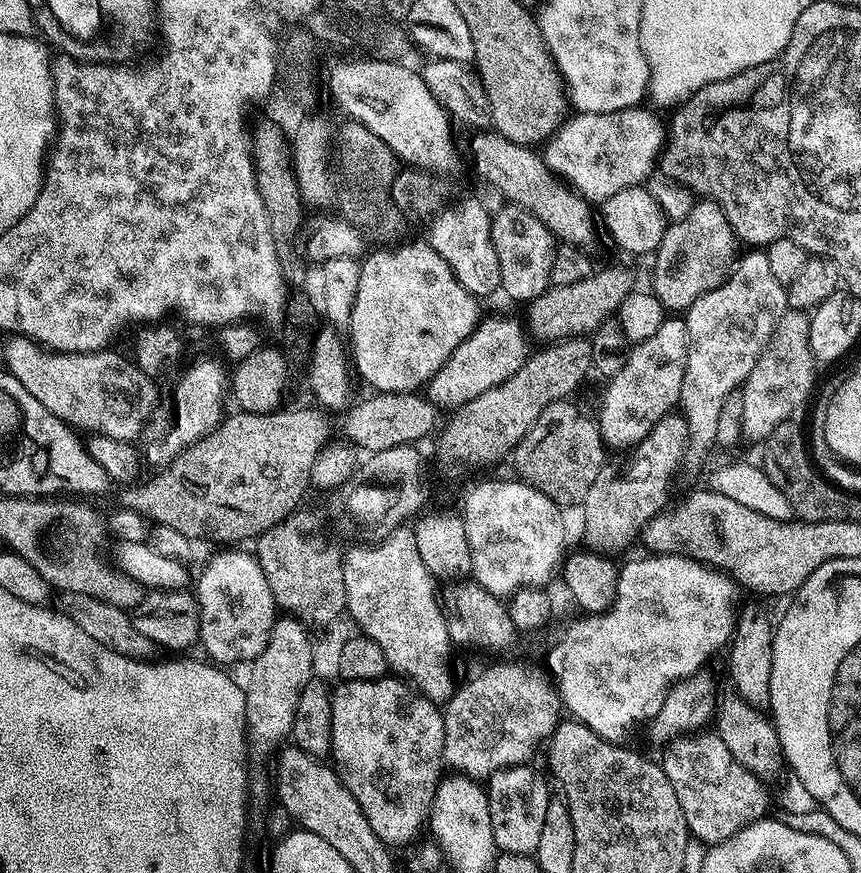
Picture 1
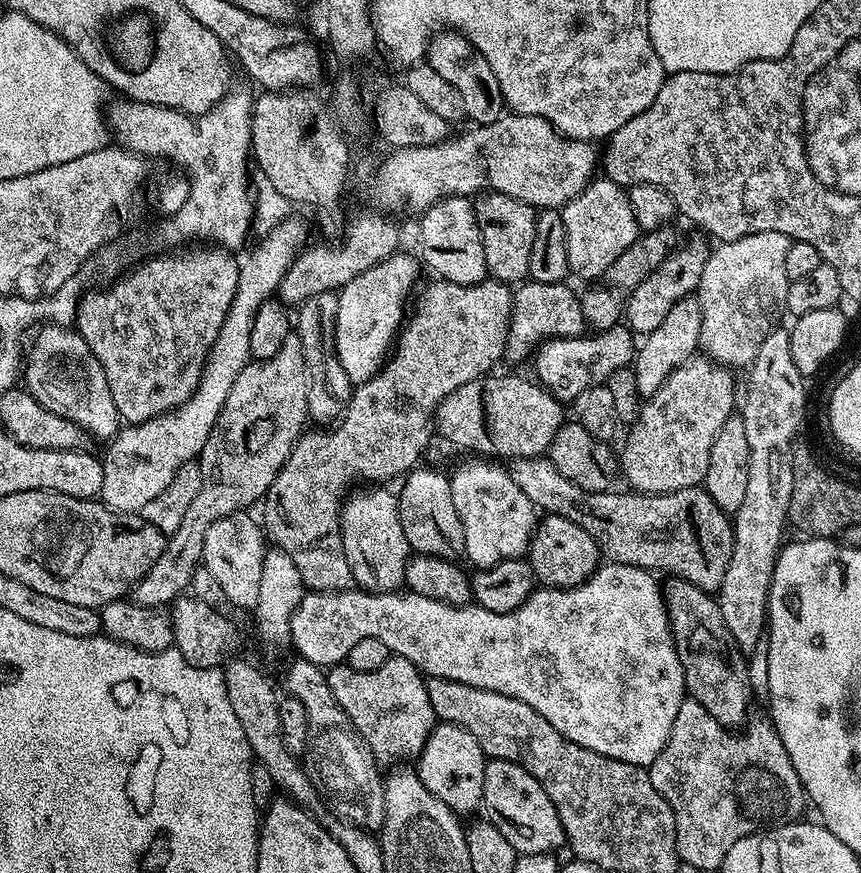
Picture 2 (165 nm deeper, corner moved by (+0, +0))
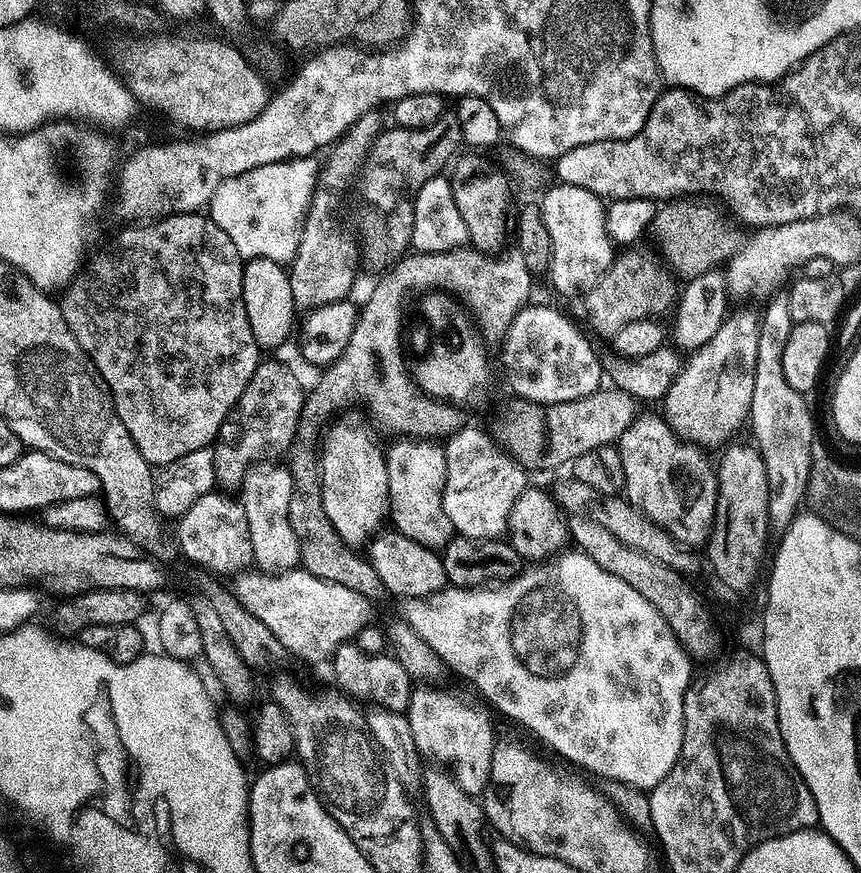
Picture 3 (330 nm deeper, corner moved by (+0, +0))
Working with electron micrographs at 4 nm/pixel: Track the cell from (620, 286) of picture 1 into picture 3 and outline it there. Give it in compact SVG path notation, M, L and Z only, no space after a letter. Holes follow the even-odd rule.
M677 198L661 203L652 219L650 236L656 239L655 251L677 277L691 278L727 265L742 243L741 237L736 237L735 230L710 205L704 203L708 202Z

